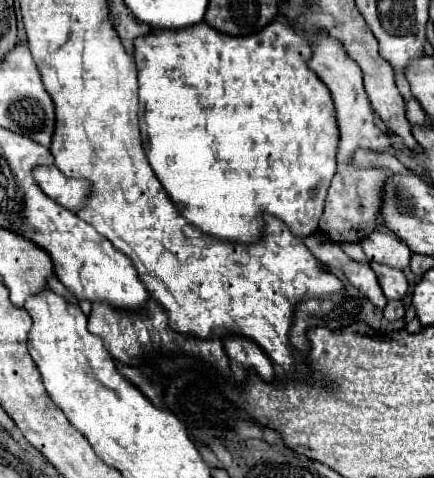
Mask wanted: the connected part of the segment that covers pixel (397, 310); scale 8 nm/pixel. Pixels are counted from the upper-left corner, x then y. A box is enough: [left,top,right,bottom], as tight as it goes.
[383,302,405,320]

